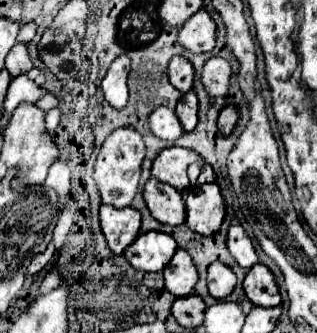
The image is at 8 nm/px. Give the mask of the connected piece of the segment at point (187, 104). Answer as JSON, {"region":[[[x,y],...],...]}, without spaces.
{"region":[[[188,91],[182,95],[182,99],[176,103],[176,115],[180,119],[180,125],[184,131],[192,131],[198,123],[198,99],[194,91]]]}

